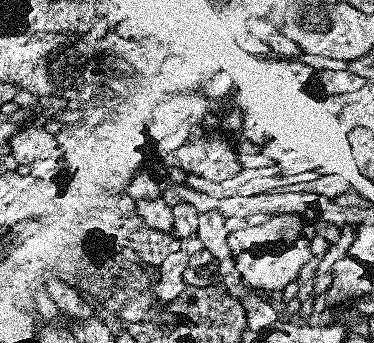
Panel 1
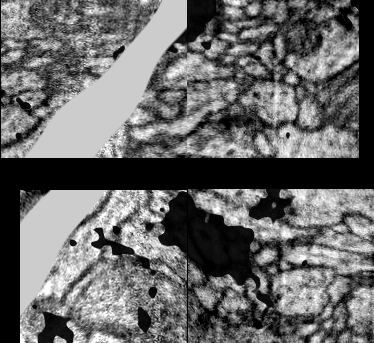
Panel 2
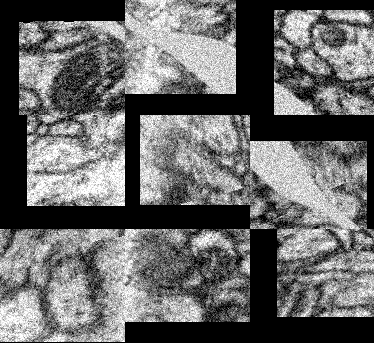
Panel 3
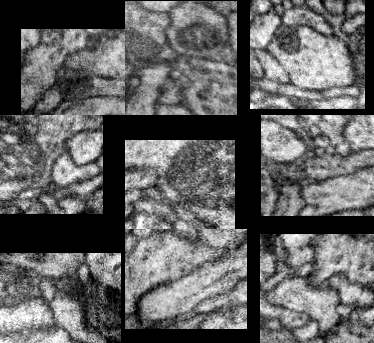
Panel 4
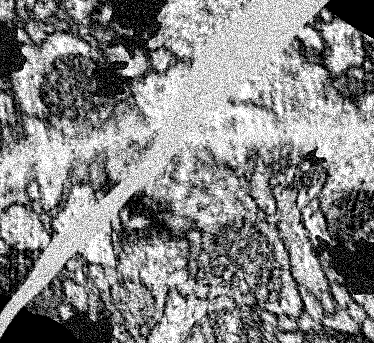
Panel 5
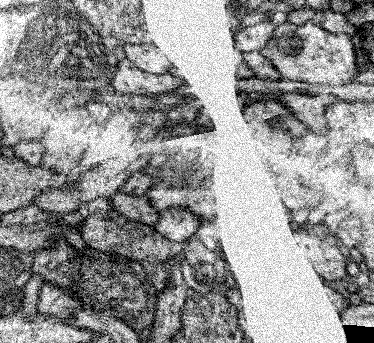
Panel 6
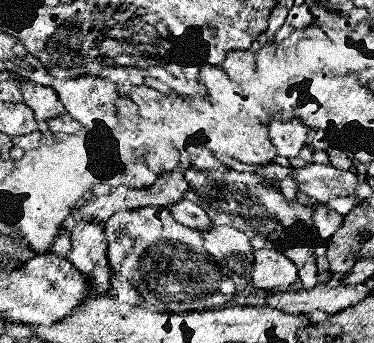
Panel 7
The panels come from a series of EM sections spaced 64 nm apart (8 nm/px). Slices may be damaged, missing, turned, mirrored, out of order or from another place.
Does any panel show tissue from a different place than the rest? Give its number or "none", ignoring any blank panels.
5

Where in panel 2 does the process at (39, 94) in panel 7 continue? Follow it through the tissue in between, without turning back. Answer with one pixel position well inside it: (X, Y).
(16, 81)

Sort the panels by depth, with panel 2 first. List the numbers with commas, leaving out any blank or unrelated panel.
2, 1, 6, 4, 3, 7

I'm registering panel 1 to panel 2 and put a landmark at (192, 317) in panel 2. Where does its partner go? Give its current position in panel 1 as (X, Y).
(157, 284)

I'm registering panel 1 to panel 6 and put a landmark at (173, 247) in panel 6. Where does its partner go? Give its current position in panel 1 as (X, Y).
(177, 247)

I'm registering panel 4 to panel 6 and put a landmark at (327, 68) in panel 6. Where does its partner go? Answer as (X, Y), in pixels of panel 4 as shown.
(318, 71)

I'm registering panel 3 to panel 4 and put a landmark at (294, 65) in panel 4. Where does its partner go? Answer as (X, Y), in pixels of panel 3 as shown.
(332, 57)

